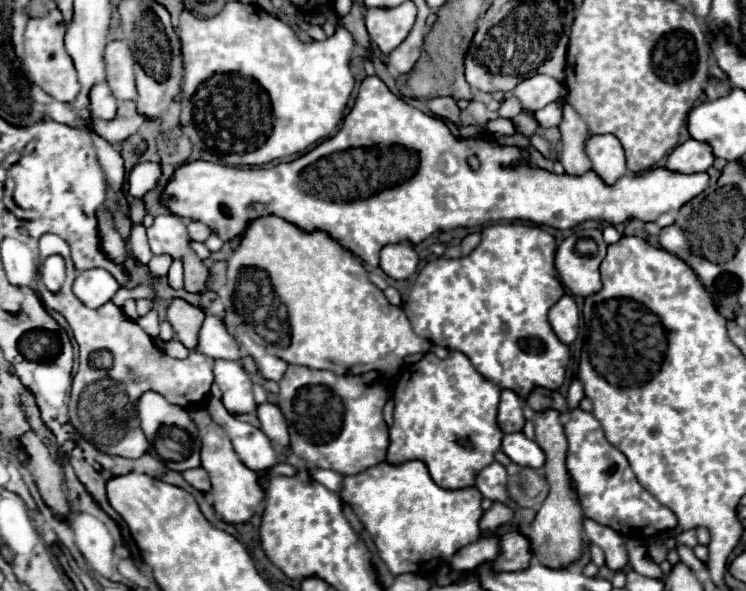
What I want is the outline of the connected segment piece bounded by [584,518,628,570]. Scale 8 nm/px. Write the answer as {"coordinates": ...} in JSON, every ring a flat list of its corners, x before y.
{"coordinates":[[584,518,584,532,586,538,600,546,606,554,606,566,610,570,622,570,628,564,628,554,626,554,626,538,618,534,616,530,596,524,594,520]]}

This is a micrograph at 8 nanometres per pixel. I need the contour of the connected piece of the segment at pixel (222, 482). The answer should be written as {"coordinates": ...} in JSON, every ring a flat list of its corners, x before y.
{"coordinates":[[192,408,190,416,198,428,200,442,202,442,202,468,210,474,212,482,212,496,214,496,214,508,222,516,222,520,230,524,240,524,248,522,252,514,256,512,258,504,264,500,266,492,260,486,260,478,264,478,264,472,250,470,234,452,230,438,226,432,208,416,204,408]]}

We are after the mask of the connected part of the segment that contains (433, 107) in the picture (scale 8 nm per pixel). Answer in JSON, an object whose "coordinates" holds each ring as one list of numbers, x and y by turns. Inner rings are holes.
{"coordinates":[[438,96,436,100,430,100,430,102,428,102,428,108,430,108,430,112,434,112,438,118,442,118,442,120,452,120,452,122,460,124,460,122,458,122,460,108,458,108,456,100,452,100,450,96]]}

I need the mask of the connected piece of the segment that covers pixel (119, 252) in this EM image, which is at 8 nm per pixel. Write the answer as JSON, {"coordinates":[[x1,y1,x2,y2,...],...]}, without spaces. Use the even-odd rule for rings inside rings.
{"coordinates":[[98,210,98,228,100,228,100,238,102,238,102,250,108,258,114,262,124,262,126,260,126,250,120,234,114,230,114,220,108,212]]}

